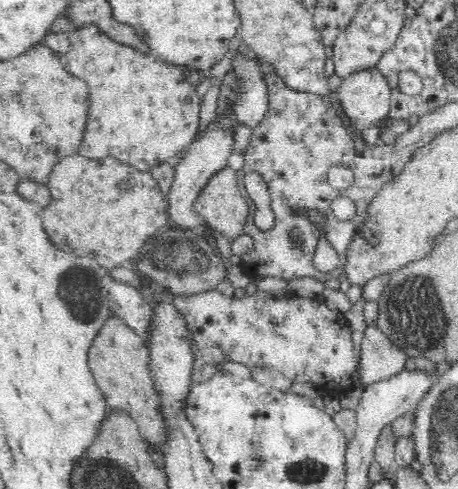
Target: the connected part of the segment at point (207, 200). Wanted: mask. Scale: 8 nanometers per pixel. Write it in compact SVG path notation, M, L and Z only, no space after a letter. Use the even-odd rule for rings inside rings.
M227 166L206 180L193 204L211 228L221 231L229 240L242 233L248 213L248 198L242 187L237 172Z

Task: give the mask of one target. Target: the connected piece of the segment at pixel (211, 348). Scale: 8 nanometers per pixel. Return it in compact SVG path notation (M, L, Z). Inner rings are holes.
M256 287L256 292L250 294L250 296L244 295L243 298L237 298L230 294L221 293L220 291L214 290L204 290L202 292L194 292L188 295L180 295L174 294L172 298L172 303L170 303L174 309L176 309L176 313L178 316L182 318L184 321L184 327L187 328L187 332L190 335L190 339L194 343L194 347L196 348L197 353L194 354L196 358L202 360L203 363L217 364L222 361L238 361L247 365L248 368L252 368L254 365L259 365L263 368L266 367L275 367L280 373L284 374L284 376L292 382L298 383L314 383L317 386L323 385L328 382L337 383L337 387L342 390L344 393L346 390L349 390L355 380L355 373L357 370L356 366L356 356L354 355L354 342L351 337L351 330L346 322L344 322L344 315L342 313L336 313L336 311L332 311L332 314L328 316L328 312L326 312L326 316L324 316L324 312L320 312L318 308L322 308L322 303L320 300L310 299L307 297L298 297L294 294L287 293L282 298L276 298L274 295L270 293L264 292L264 290L259 290Z

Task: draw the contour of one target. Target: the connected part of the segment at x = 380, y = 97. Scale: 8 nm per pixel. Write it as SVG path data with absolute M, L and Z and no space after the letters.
M377 65L351 72L343 80L337 95L356 131L362 131L376 121L385 124L388 119L392 88L389 77Z

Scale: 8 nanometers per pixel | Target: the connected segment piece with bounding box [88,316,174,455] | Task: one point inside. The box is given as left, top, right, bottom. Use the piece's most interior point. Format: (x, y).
(121, 363)

